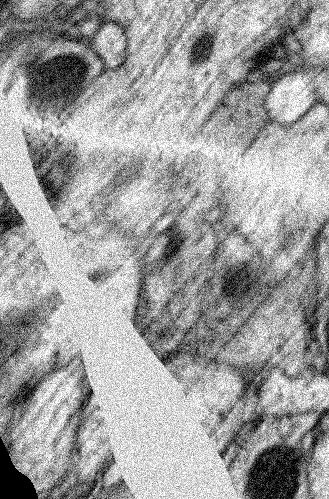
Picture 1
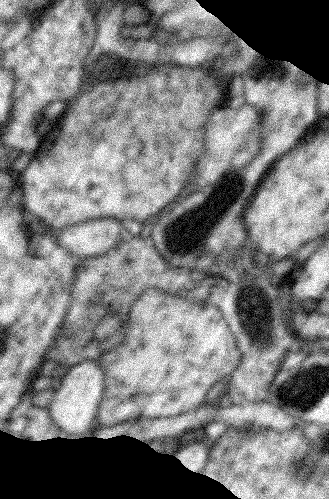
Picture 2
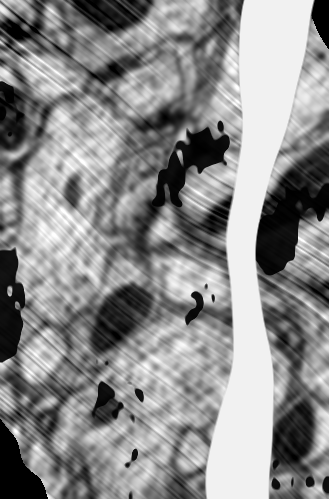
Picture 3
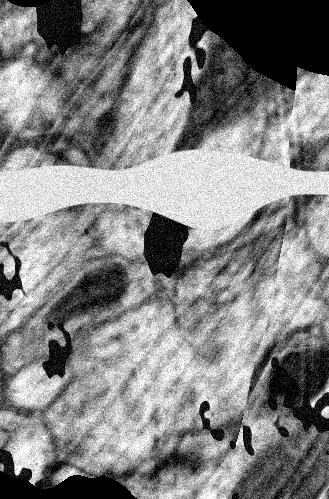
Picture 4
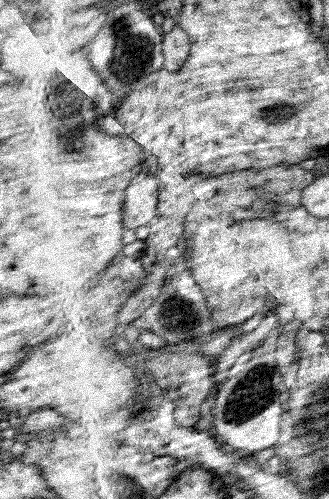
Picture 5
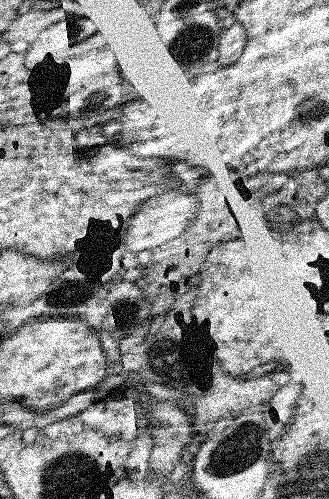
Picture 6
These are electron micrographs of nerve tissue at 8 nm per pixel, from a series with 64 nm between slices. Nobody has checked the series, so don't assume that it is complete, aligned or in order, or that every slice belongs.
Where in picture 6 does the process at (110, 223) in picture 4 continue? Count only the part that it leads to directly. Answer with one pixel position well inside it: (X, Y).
(153, 227)

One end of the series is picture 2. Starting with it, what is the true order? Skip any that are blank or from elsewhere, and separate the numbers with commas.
2, 6, 5, 1, 4, 3

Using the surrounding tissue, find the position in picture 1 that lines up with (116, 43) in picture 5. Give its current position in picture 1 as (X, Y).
(33, 79)

